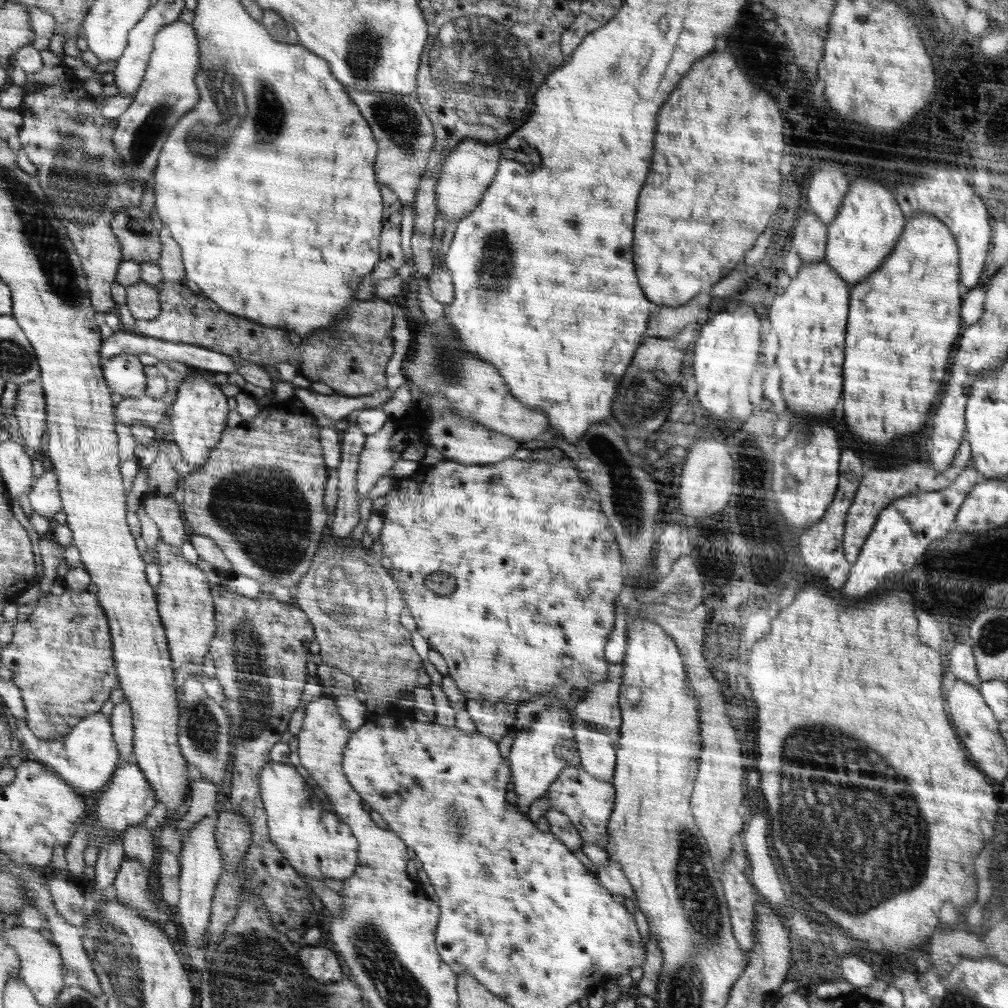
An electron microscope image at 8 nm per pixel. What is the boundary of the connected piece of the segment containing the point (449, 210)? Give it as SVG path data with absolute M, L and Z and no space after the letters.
M463 138L444 159L442 170L435 186L437 212L442 213L446 225L459 223L463 217L480 204L488 186L495 178L499 165L505 163L501 145L474 138Z

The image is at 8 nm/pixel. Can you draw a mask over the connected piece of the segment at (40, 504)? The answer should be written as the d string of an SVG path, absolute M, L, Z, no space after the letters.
M47 465L43 474L34 479L27 497L33 511L50 520L57 512L62 511L57 476L50 466Z

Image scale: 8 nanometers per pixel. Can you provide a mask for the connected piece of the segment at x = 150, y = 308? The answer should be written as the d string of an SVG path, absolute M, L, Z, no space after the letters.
M138 282L127 289L127 305L138 320L152 320L161 313L159 293L154 286Z

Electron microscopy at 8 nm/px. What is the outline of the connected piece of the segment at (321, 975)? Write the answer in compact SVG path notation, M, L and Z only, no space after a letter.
M304 945L299 950L299 959L307 974L312 979L320 982L336 982L342 978L340 964L336 960L336 954L331 949L322 946Z

